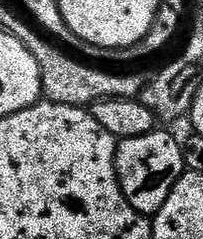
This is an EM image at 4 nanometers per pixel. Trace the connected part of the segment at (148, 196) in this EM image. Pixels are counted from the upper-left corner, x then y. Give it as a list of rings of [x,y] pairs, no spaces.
[[[162,129],[145,133],[145,137],[124,139],[116,149],[116,171],[121,192],[125,193],[133,209],[148,217],[154,217],[161,205],[165,205],[173,185],[182,177],[184,170],[183,143]]]

